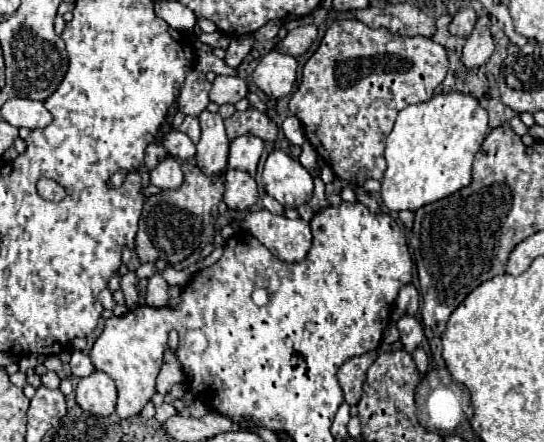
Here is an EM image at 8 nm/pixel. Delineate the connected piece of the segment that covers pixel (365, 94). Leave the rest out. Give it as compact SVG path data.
M338 19L330 25L318 51L306 61L302 81L290 99L290 113L300 119L302 129L316 153L332 167L334 175L352 185L366 179L382 179L386 171L384 149L396 115L420 101L430 101L434 89L444 81L448 71L446 49L426 37L398 37L388 29L372 29L358 19Z

